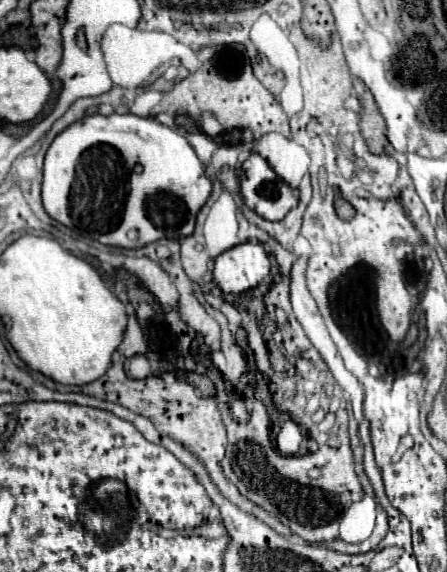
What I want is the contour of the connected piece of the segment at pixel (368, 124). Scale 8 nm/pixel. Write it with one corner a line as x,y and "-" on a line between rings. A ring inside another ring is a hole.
352,77
352,83
354,83
354,89
356,89
360,103
362,103
360,129
362,129
362,135
366,139
366,145
374,155
382,155
386,151
386,145
388,145
386,123
384,123
368,87
358,77

